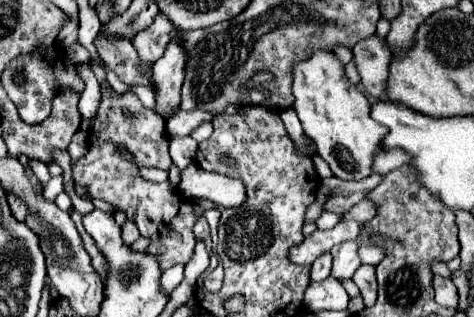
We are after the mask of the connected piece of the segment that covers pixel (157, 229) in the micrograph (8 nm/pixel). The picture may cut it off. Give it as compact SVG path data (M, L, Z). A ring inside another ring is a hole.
M102 86L102 102L92 126L92 134L94 136L90 136L88 154L74 164L74 180L86 186L92 198L104 200L128 214L128 220L132 220L138 226L140 234L150 240L146 252L160 262L160 270L168 270L174 264L186 264L192 258L196 246L192 229L198 216L191 202L182 198L176 190L168 192L168 184L154 184L138 176L140 166L168 170L172 164L164 120L156 112L144 108L138 96L116 96L108 86ZM122 108L128 108L134 118L128 120L122 114ZM118 146L124 146L132 154L134 162L126 162L120 156ZM166 202L168 222L164 222Z

